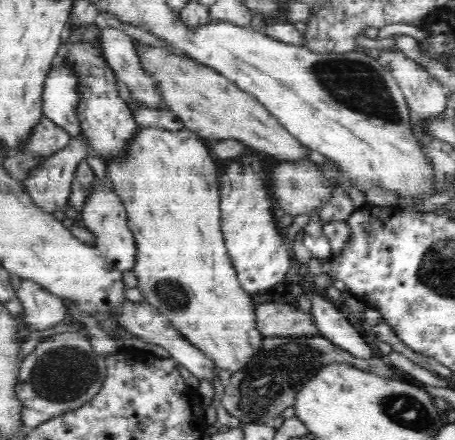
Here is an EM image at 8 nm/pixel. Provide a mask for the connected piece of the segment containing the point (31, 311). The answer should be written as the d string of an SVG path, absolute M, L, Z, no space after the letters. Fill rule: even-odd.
M10 275L9 280L22 303L22 319L33 330L46 330L66 318L66 306L56 295L30 279Z

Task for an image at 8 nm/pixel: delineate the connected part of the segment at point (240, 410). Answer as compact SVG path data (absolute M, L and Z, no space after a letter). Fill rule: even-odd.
M322 336L310 339L266 337L252 360L253 364L248 364L240 372L232 374L230 384L225 386L222 396L222 405L228 414L244 424L265 423L280 416L285 408L293 406L297 392L314 378L319 368L325 364L344 363L389 379L404 381L404 372L385 358L356 358Z

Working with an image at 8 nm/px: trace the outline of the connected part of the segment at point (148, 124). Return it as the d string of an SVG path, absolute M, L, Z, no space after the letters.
M122 81L117 82L120 89L120 95L124 97L125 103L132 108L133 119L143 128L164 128L164 129L180 129L185 128L184 123L170 109L154 109L152 107L144 107L144 105L136 105L132 101L132 93Z

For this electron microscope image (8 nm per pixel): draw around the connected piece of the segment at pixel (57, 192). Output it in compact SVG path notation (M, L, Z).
M83 133L80 136L71 137L69 143L63 148L56 151L50 158L45 158L42 164L38 164L28 178L24 180L25 191L28 192L34 205L37 205L42 211L53 212L65 211L67 202L71 196L71 184L76 172L78 163L91 154L87 140Z

